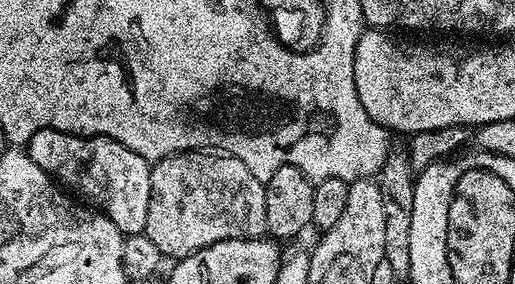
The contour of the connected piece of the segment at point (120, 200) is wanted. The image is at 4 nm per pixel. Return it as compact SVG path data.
M57 129L38 131L28 141L26 152L61 186L77 189L85 202L104 201L102 212L112 220L114 227L118 227L118 231L125 235L143 233L146 211L150 211L152 165L142 159L142 155L109 137L80 137L77 133L63 133Z

